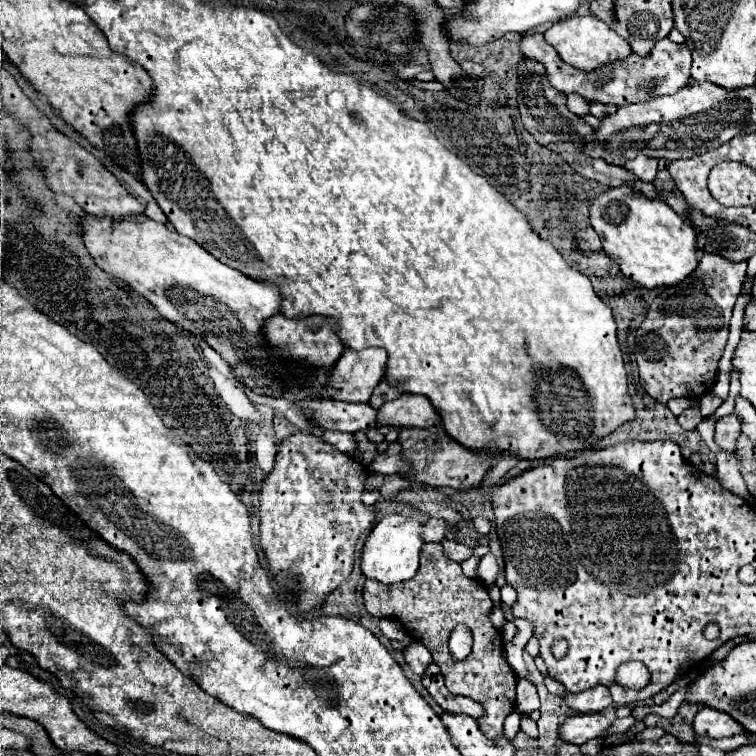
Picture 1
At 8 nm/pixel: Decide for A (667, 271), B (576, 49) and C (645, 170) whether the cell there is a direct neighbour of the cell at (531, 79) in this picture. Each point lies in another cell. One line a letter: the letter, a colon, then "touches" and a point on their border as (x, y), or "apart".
A: touches (634, 187)
B: apart
C: touches (635, 175)

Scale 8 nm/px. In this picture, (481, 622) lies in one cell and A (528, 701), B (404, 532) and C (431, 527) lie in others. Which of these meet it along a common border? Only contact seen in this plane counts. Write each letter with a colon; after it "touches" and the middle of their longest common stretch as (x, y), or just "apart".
A: touches (515, 693)
B: touches (404, 580)
C: touches (432, 541)

